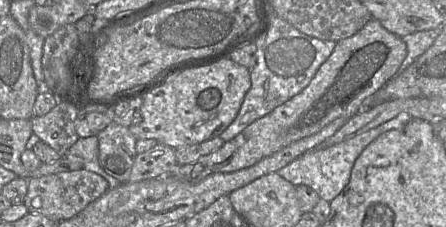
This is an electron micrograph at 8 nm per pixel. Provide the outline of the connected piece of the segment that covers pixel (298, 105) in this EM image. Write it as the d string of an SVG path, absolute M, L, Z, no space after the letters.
M372 18L356 34L337 42L330 57L300 93L255 120L218 150L200 157L194 163L177 164L160 177L197 183L213 173L231 173L248 168L291 143L319 132L338 118L351 118L361 111L367 98L399 72L406 55L407 45L401 37L389 32L378 20Z

